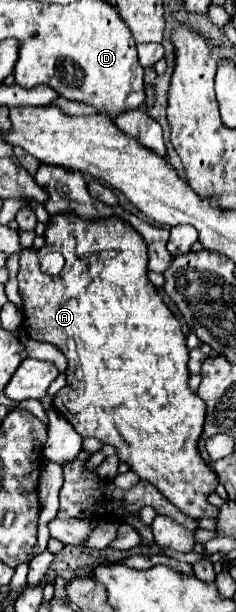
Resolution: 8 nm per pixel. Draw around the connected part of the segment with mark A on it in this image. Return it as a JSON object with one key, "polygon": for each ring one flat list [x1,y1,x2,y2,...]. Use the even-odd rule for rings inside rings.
{"polygon":[[55,214,49,218,47,222,47,230,45,230,45,246,41,250,23,250,21,258,19,258,19,272,17,272,17,282,19,282,19,294,23,298,25,304,25,330,33,340,39,342,49,342,53,346,57,346,65,358,67,358,67,384,63,390,59,390,53,398,53,408,57,412,61,412,73,426,75,430,81,434,83,438,93,437,105,444,113,444,117,448,117,454,121,458,121,462,127,462,131,466,131,470,135,474,139,474,141,480,151,482,163,496,167,496,171,502,175,502,175,506,183,512,187,512,187,516,199,520,199,518,217,518,219,510,215,506,211,506,207,502,207,496,211,492,215,492,215,484,217,476,215,472,203,462,203,458,199,456,197,450,197,440,203,432,203,422,205,422,205,404,203,400,189,390,189,370,187,370,187,360,189,360,189,350,185,346,185,336,181,332,181,324,179,320,173,316,173,312,165,306,163,298,157,294,155,286,149,282,147,278,147,246,143,236,129,226,129,222,119,220,117,216,109,216,109,218,99,218,99,220,83,220,75,214],[47,252,61,252,65,258,65,266,61,270,61,274,57,276,47,276,39,270,39,260,47,254]]}

